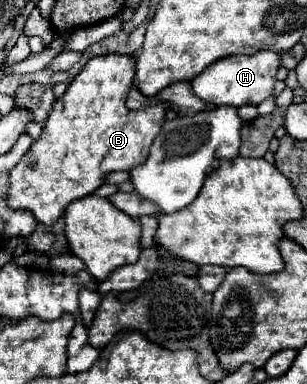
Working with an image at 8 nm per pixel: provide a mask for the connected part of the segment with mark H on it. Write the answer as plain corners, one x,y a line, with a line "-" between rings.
259,51
255,55
231,55
211,63
201,75
191,81
193,93
207,105
259,105
273,93
273,85
277,81
277,69
281,67
281,55
275,51

